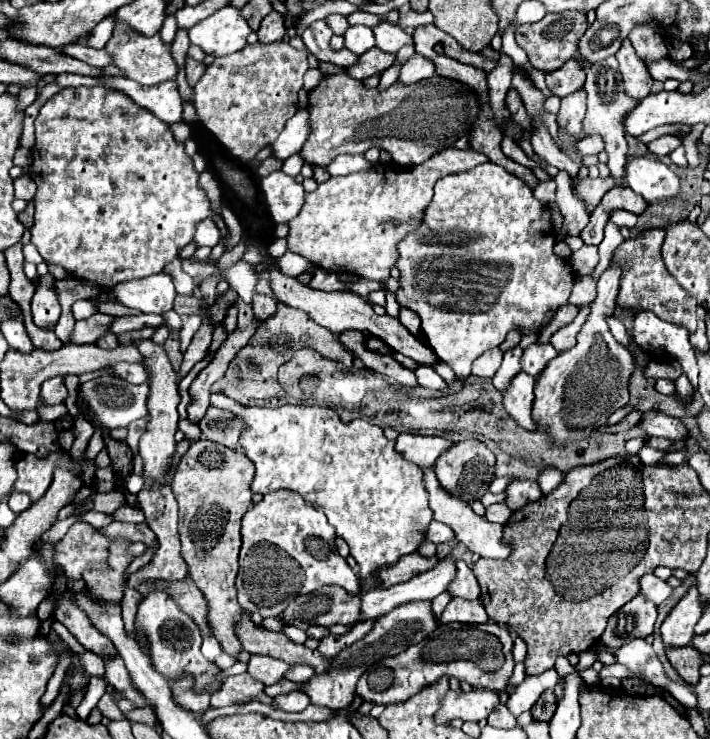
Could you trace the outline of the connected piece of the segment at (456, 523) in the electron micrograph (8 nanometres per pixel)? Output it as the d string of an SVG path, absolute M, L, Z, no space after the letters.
M428 469L424 471L424 483L426 483L426 491L430 493L430 509L432 509L432 513L434 513L434 521L440 521L440 523L448 525L448 527L454 531L456 541L464 543L472 553L478 553L480 557L504 559L504 557L510 555L510 547L502 543L502 527L504 527L504 525L490 523L490 521L484 519L484 517L480 519L480 517L470 509L470 505L466 505L466 503L462 503L460 499L454 499L452 495L448 495L448 493L440 487L440 483L438 483L438 479L436 479L436 475L434 475L432 469L430 469L430 471L428 471Z

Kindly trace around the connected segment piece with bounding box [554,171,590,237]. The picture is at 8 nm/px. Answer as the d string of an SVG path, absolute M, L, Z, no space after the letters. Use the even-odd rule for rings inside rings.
M560 171L554 177L554 181L558 185L556 203L558 203L560 213L564 217L562 225L556 231L570 235L570 237L580 235L580 231L588 225L590 213L586 211L586 207L582 207L582 203L578 203L578 197L574 195L574 189L572 189L572 183L570 183L570 177L566 175L566 171Z

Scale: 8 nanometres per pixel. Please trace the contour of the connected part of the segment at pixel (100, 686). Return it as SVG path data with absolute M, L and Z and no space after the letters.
M90 677L88 690L83 699L83 703L80 703L76 709L76 714L80 719L86 720L91 711L97 706L98 701L106 692L107 683L100 677Z

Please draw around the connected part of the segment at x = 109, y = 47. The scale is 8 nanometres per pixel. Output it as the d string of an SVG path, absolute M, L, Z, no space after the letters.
M116 27L110 41L106 43L106 51L110 51L110 55L114 55L114 65L124 69L126 75L140 85L152 85L152 83L162 83L166 79L176 79L178 65L170 55L170 47L160 43L158 33L150 39L146 39L142 35L134 35L132 31L122 31L122 27Z

